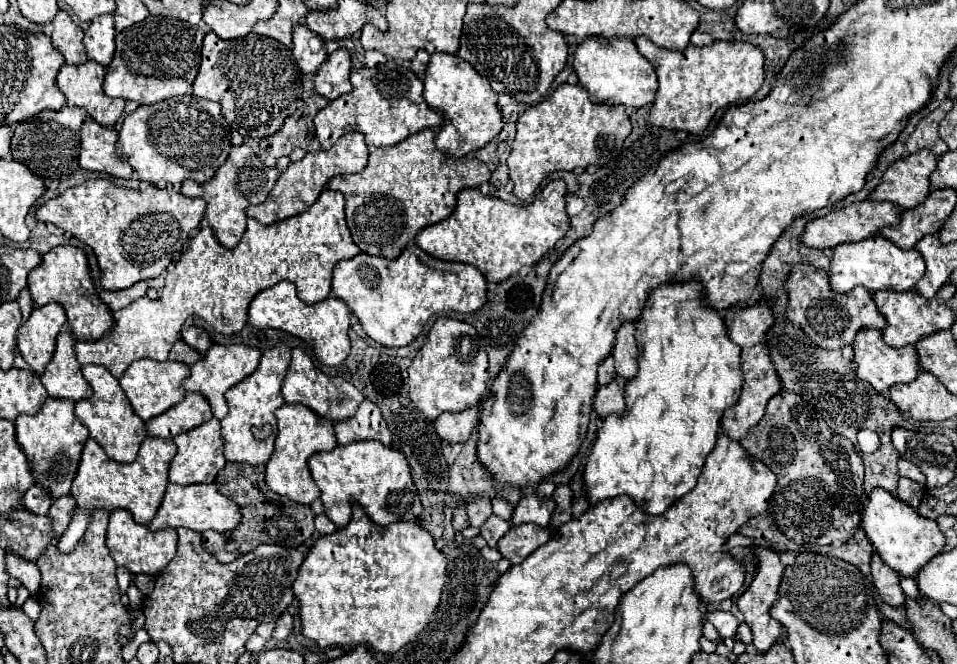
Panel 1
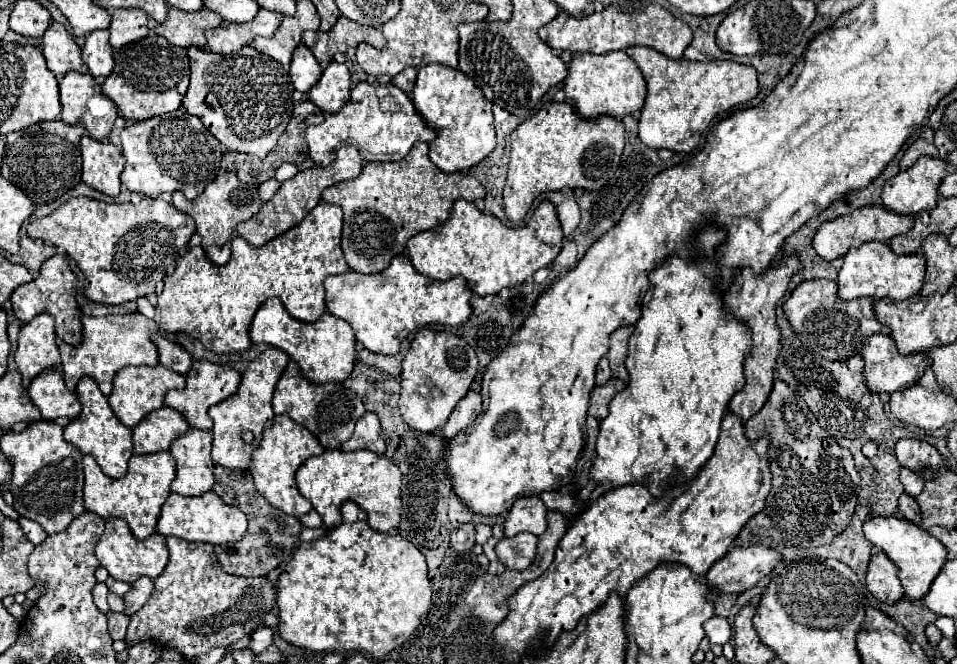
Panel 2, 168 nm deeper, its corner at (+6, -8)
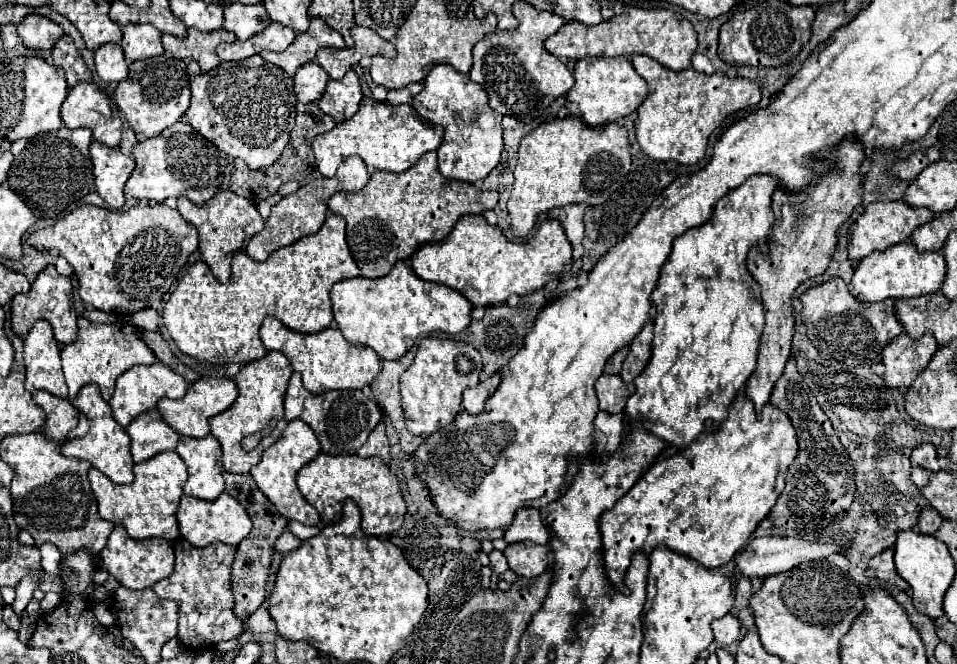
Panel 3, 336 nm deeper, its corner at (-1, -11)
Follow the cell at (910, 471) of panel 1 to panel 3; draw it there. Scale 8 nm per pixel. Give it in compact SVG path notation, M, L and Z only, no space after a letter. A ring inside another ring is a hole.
M912 466L910 476L912 476L912 482L914 482L918 488L924 488L924 486L928 484L928 476L930 476L930 472L928 472L928 470L924 470L924 468Z

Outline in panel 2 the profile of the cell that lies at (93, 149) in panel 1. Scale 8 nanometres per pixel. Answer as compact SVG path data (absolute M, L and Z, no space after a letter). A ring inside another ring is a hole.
M91 137L81 139L81 155L83 155L83 181L111 197L119 195L119 175L123 171L123 155L121 151L107 139L97 141Z

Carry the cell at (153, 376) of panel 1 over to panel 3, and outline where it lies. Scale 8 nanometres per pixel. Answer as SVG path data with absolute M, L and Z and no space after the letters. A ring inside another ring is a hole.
M156 362L154 366L132 366L128 368L124 374L118 376L116 380L116 388L114 388L114 394L110 398L110 408L112 408L112 414L114 414L114 420L126 428L136 416L140 416L142 412L148 412L152 408L156 408L158 400L162 398L182 398L188 390L188 384L182 376L178 376L176 372L172 372L168 366Z

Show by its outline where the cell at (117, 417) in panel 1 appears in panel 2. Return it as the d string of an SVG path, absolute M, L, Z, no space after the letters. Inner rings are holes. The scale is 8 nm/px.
M83 377L77 383L75 391L79 395L81 405L83 405L83 411L81 411L81 415L77 419L73 419L65 427L65 439L71 441L77 449L81 449L81 453L93 455L105 475L109 475L113 479L123 477L127 473L127 461L133 455L133 431L129 427L125 427L115 417L107 397L101 393L99 385L95 385L95 379Z

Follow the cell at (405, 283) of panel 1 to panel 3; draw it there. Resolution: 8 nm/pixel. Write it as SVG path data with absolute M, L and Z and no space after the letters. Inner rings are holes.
M398 260L384 278L348 278L330 290L336 326L356 346L372 348L382 360L402 358L422 334L458 334L470 324L472 304L452 288L420 280L408 262Z

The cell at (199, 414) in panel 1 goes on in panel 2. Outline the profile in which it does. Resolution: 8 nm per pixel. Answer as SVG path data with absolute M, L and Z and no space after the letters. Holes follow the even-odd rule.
M161 407L149 413L133 429L133 451L137 455L167 451L171 441L187 433L189 429L191 427L187 425L187 421L183 421L181 413L175 413L175 409L169 409L169 407Z

